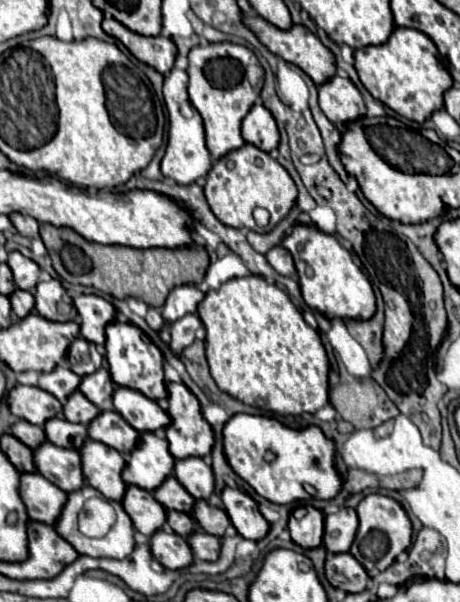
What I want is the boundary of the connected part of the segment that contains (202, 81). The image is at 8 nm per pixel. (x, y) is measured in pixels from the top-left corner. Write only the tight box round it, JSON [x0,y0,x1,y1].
[188,42,260,162]

